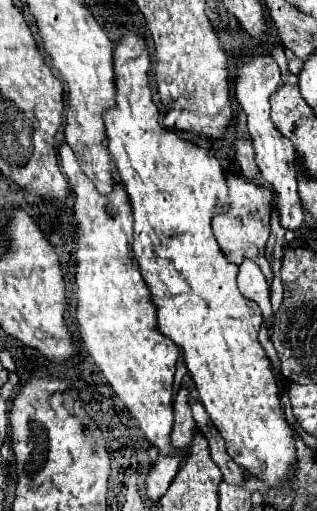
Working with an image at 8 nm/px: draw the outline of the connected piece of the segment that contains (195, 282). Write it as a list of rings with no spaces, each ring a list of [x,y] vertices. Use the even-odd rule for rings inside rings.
[[[126,31],[114,45],[112,63],[116,77],[116,105],[104,111],[108,151],[116,163],[116,171],[126,187],[134,211],[132,249],[158,311],[158,329],[182,349],[190,377],[196,383],[198,397],[204,403],[214,427],[222,433],[230,457],[248,473],[264,479],[270,487],[280,485],[282,479],[292,475],[296,465],[296,449],[282,403],[278,401],[278,387],[270,371],[270,359],[258,341],[262,313],[254,301],[246,299],[238,291],[238,265],[228,263],[226,255],[222,255],[210,227],[216,209],[228,195],[224,171],[218,159],[212,157],[204,147],[198,147],[178,137],[176,131],[160,125],[160,111],[152,101],[152,91],[146,79],[150,55],[142,35]]]

